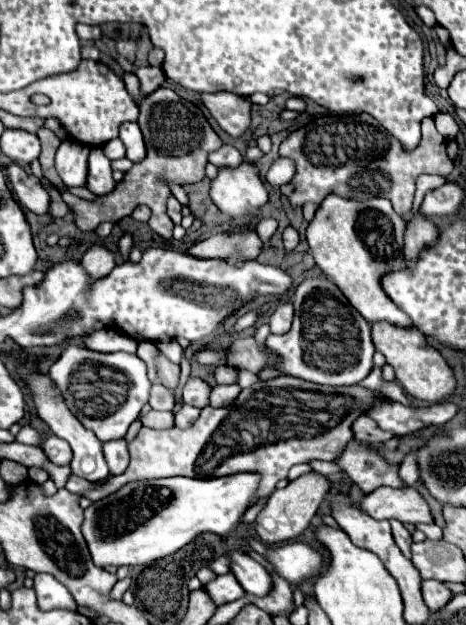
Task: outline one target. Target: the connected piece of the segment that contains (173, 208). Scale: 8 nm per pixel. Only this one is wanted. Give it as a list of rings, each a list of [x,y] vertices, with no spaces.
[[[171,196],[169,202],[167,202],[167,214],[169,214],[169,218],[171,218],[175,224],[181,224],[181,208],[183,208],[183,206],[177,202],[177,198]]]

